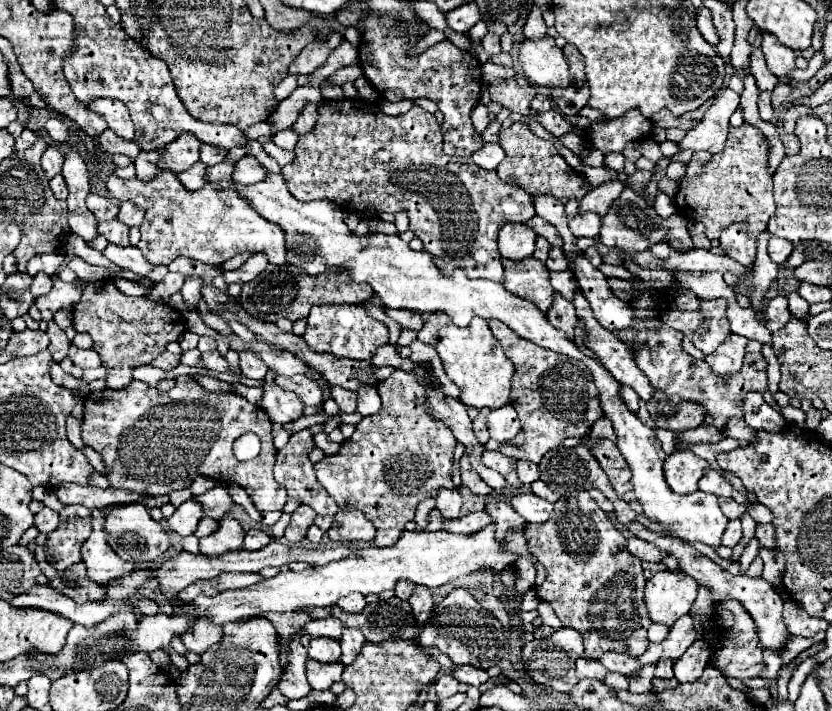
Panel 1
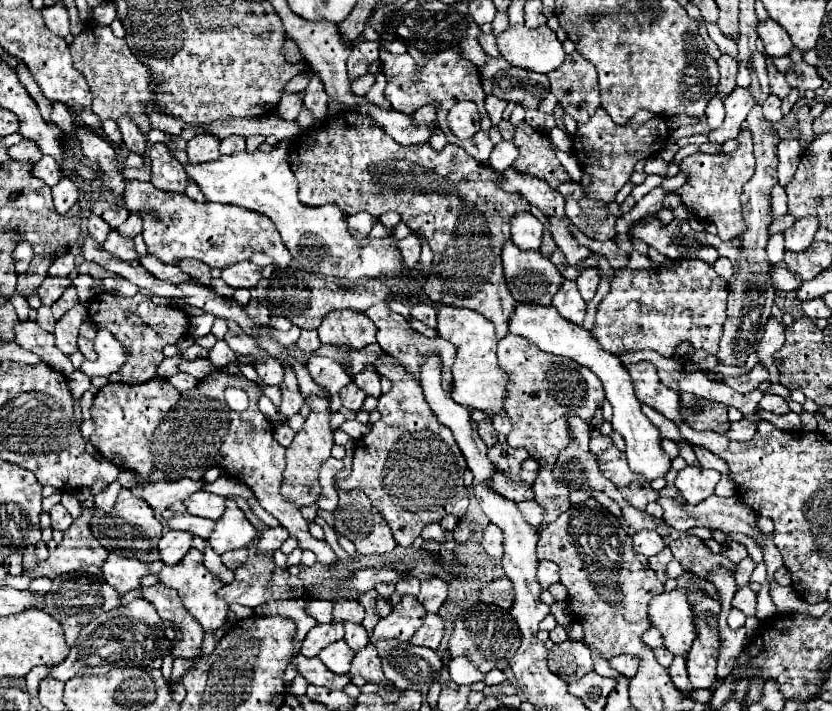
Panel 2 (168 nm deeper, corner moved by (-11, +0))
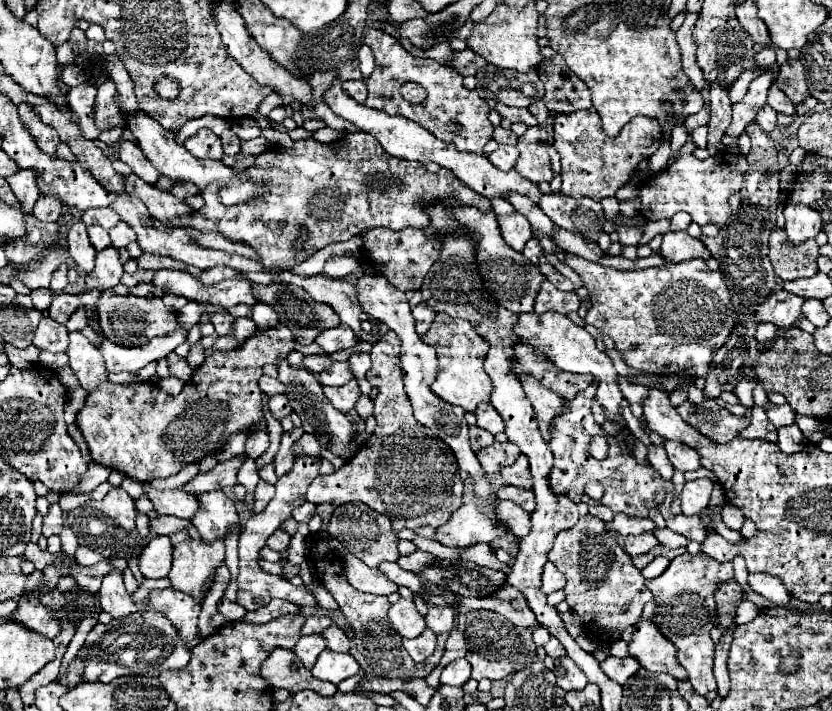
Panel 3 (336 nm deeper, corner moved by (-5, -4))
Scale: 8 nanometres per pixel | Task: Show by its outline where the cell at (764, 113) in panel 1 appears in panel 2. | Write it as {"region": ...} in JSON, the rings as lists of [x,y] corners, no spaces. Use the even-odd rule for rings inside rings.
{"region":[[[769,96],[765,102],[763,102],[763,114],[765,114],[765,118],[769,120],[769,122],[779,122],[781,118],[783,118],[783,114],[781,114],[781,98],[777,98],[777,96]]]}

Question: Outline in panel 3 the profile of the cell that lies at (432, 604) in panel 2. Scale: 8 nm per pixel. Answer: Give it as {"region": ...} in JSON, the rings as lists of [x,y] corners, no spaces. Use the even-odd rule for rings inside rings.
{"region":[[[429,606],[429,614],[425,616],[427,626],[437,634],[449,634],[453,630],[453,620],[455,620],[453,608]]]}

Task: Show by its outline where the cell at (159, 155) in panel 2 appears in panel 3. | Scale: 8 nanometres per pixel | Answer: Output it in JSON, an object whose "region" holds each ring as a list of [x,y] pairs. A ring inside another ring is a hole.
{"region":[[[177,182],[175,188],[171,190],[171,194],[177,196],[177,198],[181,198],[181,200],[185,200],[189,196],[199,194],[199,188],[195,188],[195,184],[191,184],[191,182]]]}

